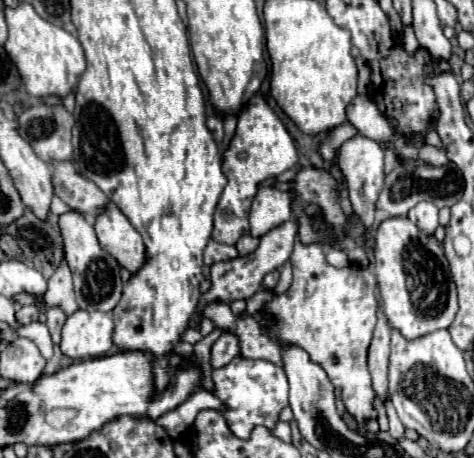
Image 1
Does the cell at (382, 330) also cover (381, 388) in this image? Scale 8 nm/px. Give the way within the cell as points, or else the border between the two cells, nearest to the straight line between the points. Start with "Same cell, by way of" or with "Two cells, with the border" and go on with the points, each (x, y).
Same cell, by way of (384, 343)

